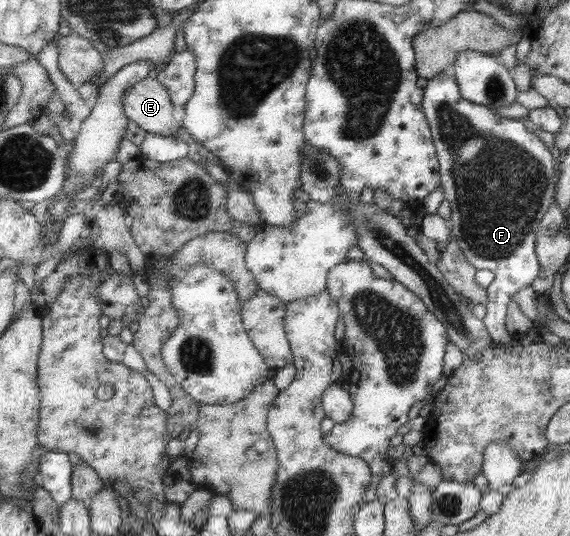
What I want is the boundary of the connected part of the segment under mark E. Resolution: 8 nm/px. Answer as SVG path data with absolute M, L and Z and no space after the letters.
M152 74L131 84L122 94L122 113L146 133L176 136L182 118L168 91Z

